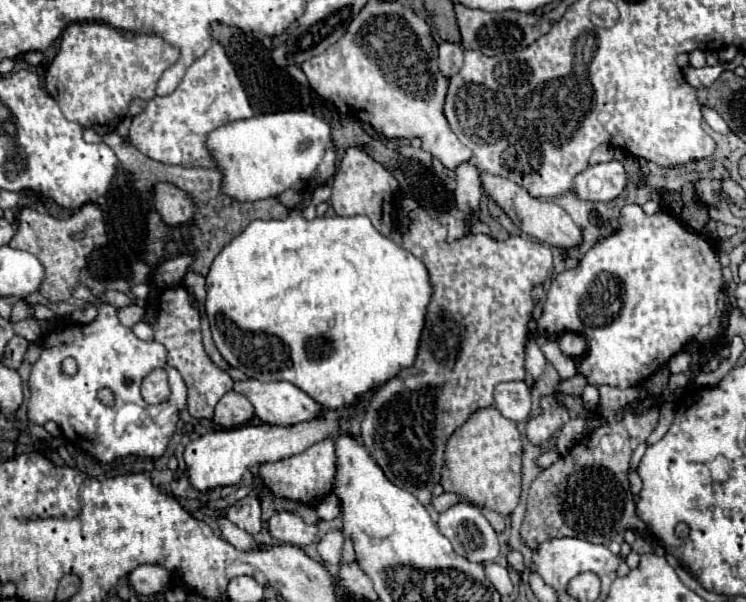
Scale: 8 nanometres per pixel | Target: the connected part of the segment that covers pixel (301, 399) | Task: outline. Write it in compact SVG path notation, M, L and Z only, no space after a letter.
M245 380L245 382L235 382L233 390L243 392L253 408L255 414L273 426L295 426L301 422L311 422L315 418L323 416L323 408L321 404L317 404L311 396L307 396L303 390L299 390L297 386L289 384L289 382L259 382L259 380Z

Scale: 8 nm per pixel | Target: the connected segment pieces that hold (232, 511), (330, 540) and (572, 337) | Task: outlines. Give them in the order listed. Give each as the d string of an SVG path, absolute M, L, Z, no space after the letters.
M245 496L243 500L237 500L227 510L227 518L239 526L241 530L249 534L259 534L261 530L261 504L257 496Z
M333 530L331 534L327 534L325 538L319 540L317 544L317 550L321 554L321 558L329 564L337 564L339 558L341 558L341 548L343 548L343 542L345 538L333 538L337 534L337 530Z
M573 332L563 334L559 338L559 346L561 346L561 352L567 356L583 356L585 354L585 338L581 334L573 334Z

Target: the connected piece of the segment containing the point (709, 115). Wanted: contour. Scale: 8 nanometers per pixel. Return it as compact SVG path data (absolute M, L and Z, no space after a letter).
M701 106L701 114L703 114L703 120L713 128L713 130L717 130L717 132L729 132L729 128L727 128L727 124L725 124L725 120L721 120L721 116L713 110L713 108L709 108L709 106Z

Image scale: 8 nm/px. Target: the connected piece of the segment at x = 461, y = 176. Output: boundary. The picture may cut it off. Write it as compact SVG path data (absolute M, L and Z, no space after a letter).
M459 164L455 168L457 176L457 188L455 188L455 202L459 210L477 208L481 200L481 182L479 182L479 170L473 164Z

